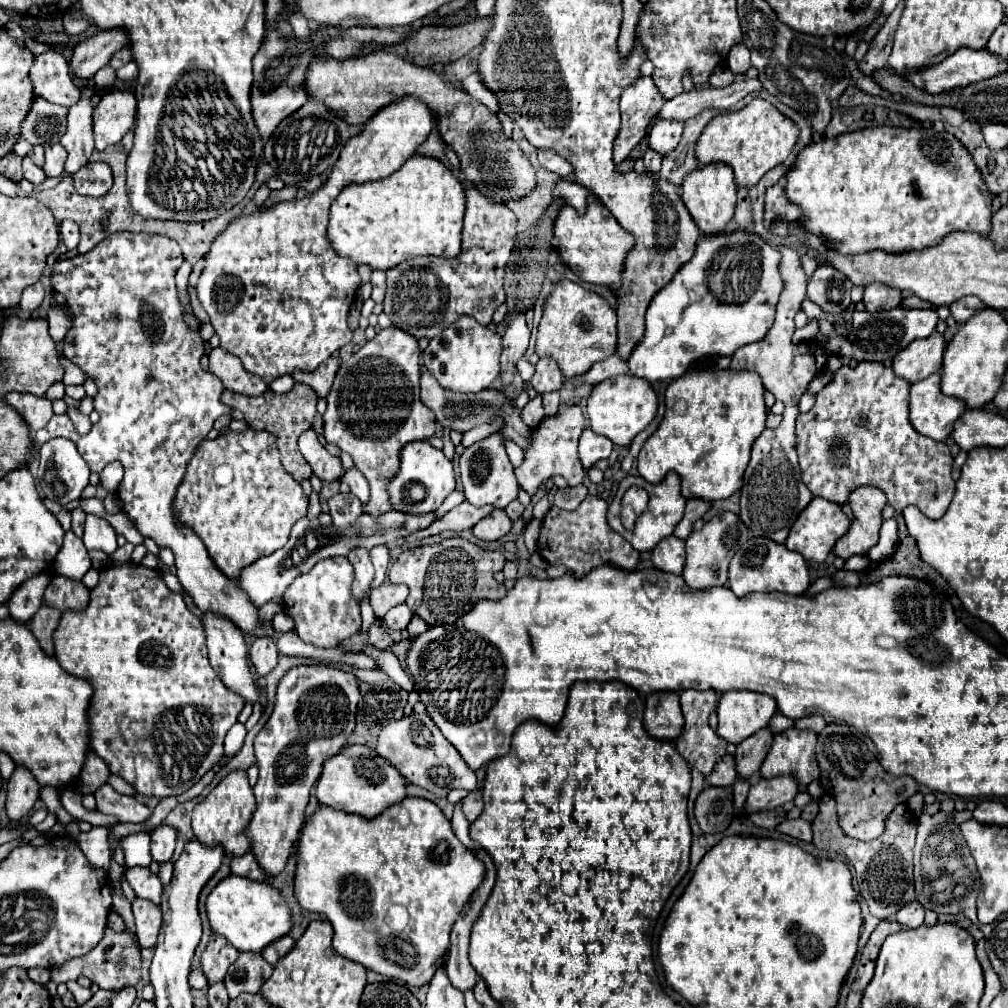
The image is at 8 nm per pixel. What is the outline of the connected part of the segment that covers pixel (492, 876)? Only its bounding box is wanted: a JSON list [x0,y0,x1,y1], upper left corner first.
[445,849,497,991]

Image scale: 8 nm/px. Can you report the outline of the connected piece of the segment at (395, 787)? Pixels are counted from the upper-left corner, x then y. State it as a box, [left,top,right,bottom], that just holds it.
[315,745,407,819]

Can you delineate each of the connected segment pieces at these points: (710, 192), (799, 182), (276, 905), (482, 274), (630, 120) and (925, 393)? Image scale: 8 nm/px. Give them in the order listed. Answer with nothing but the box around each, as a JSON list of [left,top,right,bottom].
[[681,165,737,235],[785,127,991,255],[207,877,293,953],[383,189,517,339],[613,77,665,165],[909,373,965,441]]

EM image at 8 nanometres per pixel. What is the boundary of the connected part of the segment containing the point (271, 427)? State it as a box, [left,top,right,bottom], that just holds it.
[221,385,319,483]

